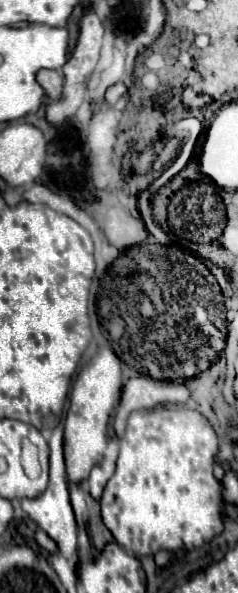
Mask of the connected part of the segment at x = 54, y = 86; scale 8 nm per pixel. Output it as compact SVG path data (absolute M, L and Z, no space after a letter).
M39 70L37 72L37 80L41 84L41 88L45 90L45 94L51 98L51 100L57 100L61 98L61 88L63 88L63 76L61 72L57 70Z

